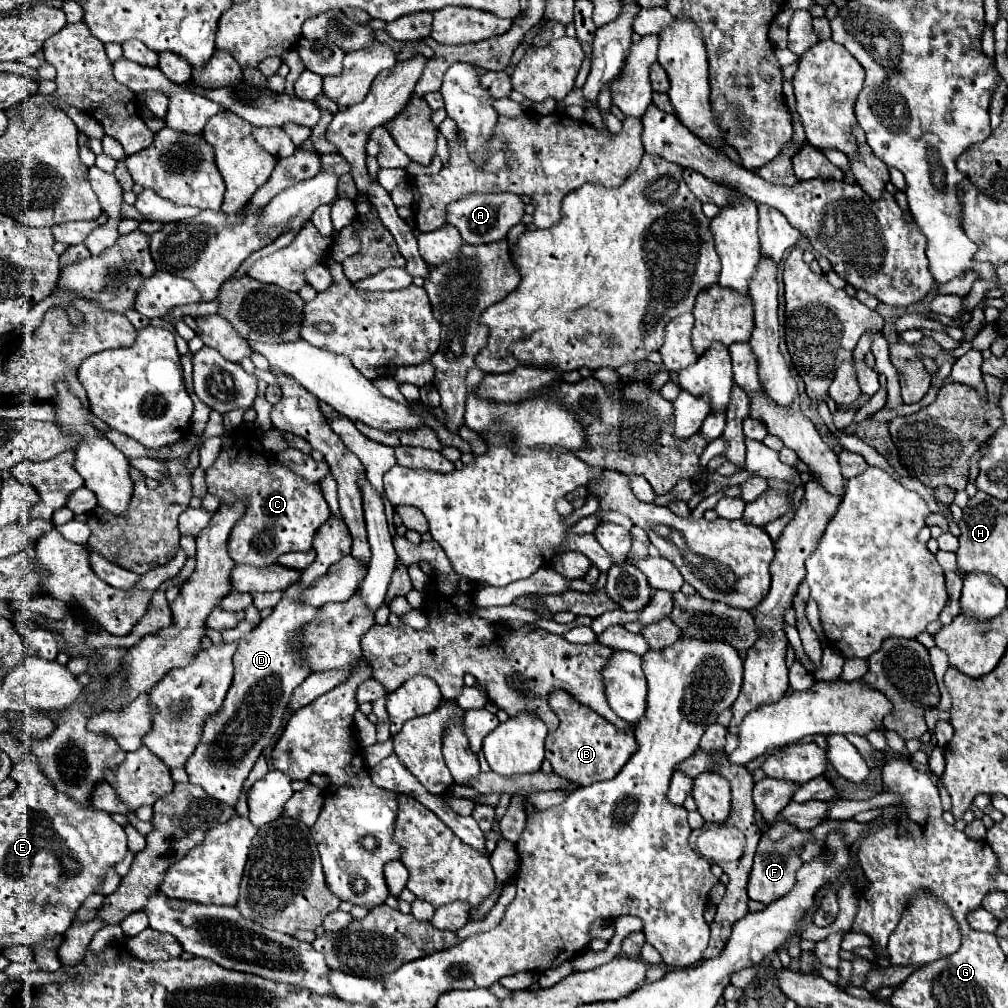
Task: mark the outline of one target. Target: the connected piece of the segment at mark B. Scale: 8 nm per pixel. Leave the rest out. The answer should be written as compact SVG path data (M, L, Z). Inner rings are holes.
M552 692L550 706L560 718L560 728L556 732L550 732L546 738L546 758L560 778L566 778L580 786L614 778L628 762L628 758L636 752L638 744L632 730L618 730L616 726L606 722L606 718L598 716L594 710L572 698L568 692Z

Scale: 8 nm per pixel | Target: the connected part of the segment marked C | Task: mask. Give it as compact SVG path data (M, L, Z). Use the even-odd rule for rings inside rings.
M248 430L234 432L232 446L222 448L216 462L206 470L206 482L208 492L216 494L222 504L232 504L240 496L240 490L248 496L246 514L236 522L228 540L228 554L236 564L268 566L280 554L308 552L318 528L332 516L320 486L304 482L302 476L276 460L266 460L266 450L254 432Z

